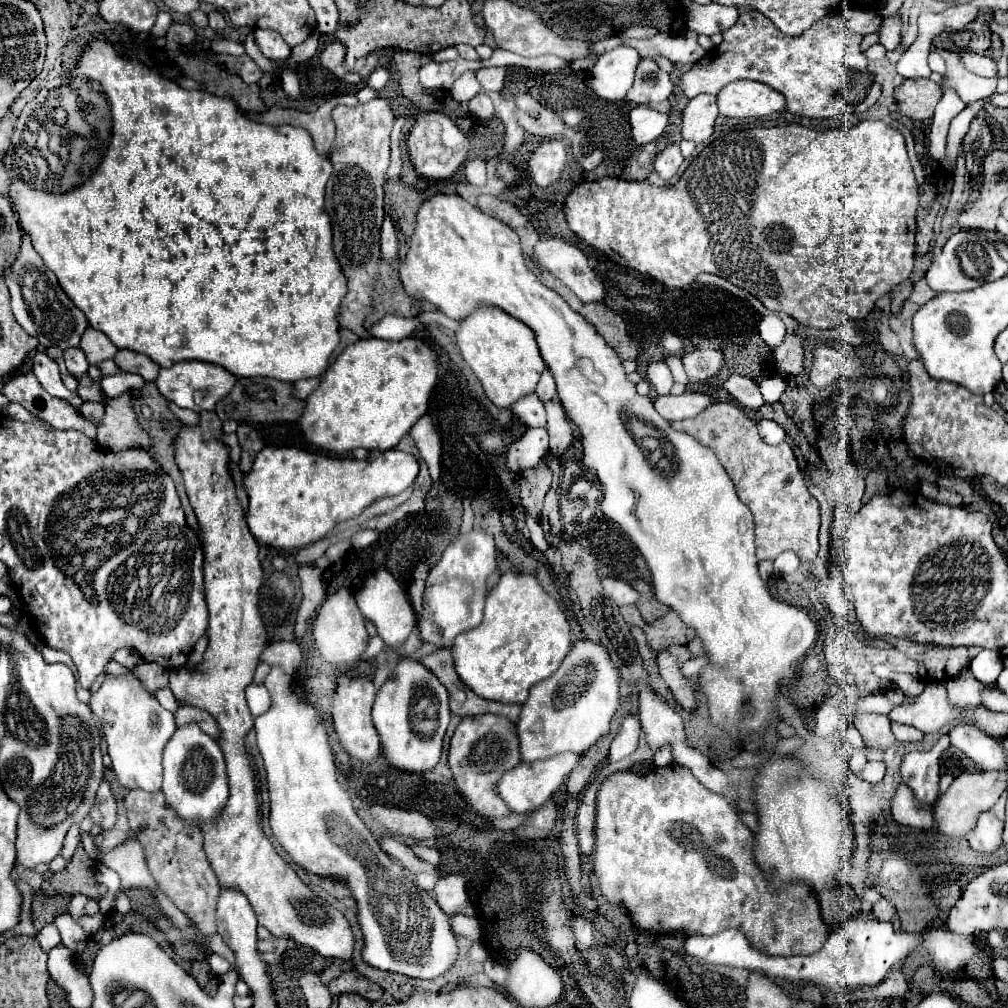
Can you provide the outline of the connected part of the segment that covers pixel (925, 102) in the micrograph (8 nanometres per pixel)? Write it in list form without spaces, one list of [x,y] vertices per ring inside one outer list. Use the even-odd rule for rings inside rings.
[[[906,78],[896,90],[894,98],[898,102],[900,114],[912,120],[932,118],[938,100],[942,98],[940,86],[930,78]]]

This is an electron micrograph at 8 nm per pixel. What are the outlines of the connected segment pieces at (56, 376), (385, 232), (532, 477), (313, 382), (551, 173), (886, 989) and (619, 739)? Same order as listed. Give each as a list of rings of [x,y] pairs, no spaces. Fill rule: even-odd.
[[[36,352],[36,356],[32,358],[32,362],[34,362],[32,372],[34,372],[36,380],[40,382],[40,386],[42,386],[48,394],[52,394],[52,396],[56,396],[56,398],[64,398],[64,400],[72,402],[72,404],[78,406],[78,408],[82,406],[82,398],[80,398],[76,392],[70,392],[70,390],[62,384],[58,366],[56,366],[56,362],[54,362],[52,358],[48,358],[44,352]]]
[[[384,216],[384,224],[382,224],[382,258],[394,258],[398,252],[398,238],[396,238],[396,230],[394,224],[390,220],[390,216]]]
[[[540,462],[536,468],[528,468],[528,470],[524,470],[522,472],[522,476],[520,476],[520,487],[521,487],[521,498],[522,505],[526,508],[527,512],[529,512],[533,517],[531,510],[540,510],[542,514],[543,501],[546,496],[546,492],[548,492],[552,483],[552,470],[544,464],[544,462]]]
[[[318,376],[318,378],[308,378],[308,380],[300,380],[300,382],[296,382],[296,384],[294,384],[294,394],[296,394],[296,398],[306,400],[306,398],[312,394],[312,390],[318,388],[320,380],[322,380],[322,378]]]
[[[560,140],[542,144],[528,160],[532,178],[538,186],[548,186],[558,180],[562,168],[566,166],[566,150]]]
[[[894,972],[880,986],[876,986],[874,990],[870,990],[870,996],[874,996],[874,998],[886,998],[886,996],[904,994],[906,990],[908,990],[906,978],[902,974],[898,974],[898,972]]]
[[[626,716],[622,722],[620,734],[614,738],[614,742],[610,746],[608,762],[612,764],[612,762],[618,762],[618,760],[630,756],[638,746],[638,738],[640,738],[640,720],[636,716]]]

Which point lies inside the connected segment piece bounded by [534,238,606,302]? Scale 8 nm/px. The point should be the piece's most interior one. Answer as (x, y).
(566, 263)

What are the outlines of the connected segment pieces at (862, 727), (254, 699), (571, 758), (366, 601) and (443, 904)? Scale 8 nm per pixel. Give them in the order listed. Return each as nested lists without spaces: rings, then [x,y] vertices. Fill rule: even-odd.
[[[862,714],[854,718],[856,728],[860,730],[866,748],[870,750],[888,750],[890,746],[894,746],[898,740],[890,730],[890,720],[888,716],[882,714]]]
[[[250,684],[246,688],[246,702],[248,702],[248,708],[254,718],[264,714],[264,710],[268,710],[268,706],[270,706],[268,690],[262,684]]]
[[[562,752],[546,760],[536,760],[536,762],[520,762],[514,766],[508,774],[504,774],[498,782],[498,794],[504,798],[504,802],[510,806],[512,812],[516,814],[528,814],[536,808],[540,808],[568,778],[568,774],[582,762],[584,754],[574,754],[574,752]]]
[[[380,570],[380,572],[374,572],[368,580],[366,580],[366,588],[362,588],[358,594],[356,594],[356,602],[358,602],[358,608],[360,612],[374,622],[376,630],[378,630],[378,636],[384,640],[384,644],[392,650],[400,648],[410,632],[414,630],[416,626],[416,616],[412,612],[412,606],[408,602],[408,596],[404,592],[404,588],[398,584],[398,580],[388,572],[388,570]]]
[[[448,874],[442,876],[442,880],[436,884],[434,888],[436,894],[436,902],[440,908],[444,908],[446,914],[456,914],[458,910],[462,910],[468,902],[468,894],[466,894],[466,886],[464,886],[464,878],[458,874]]]

